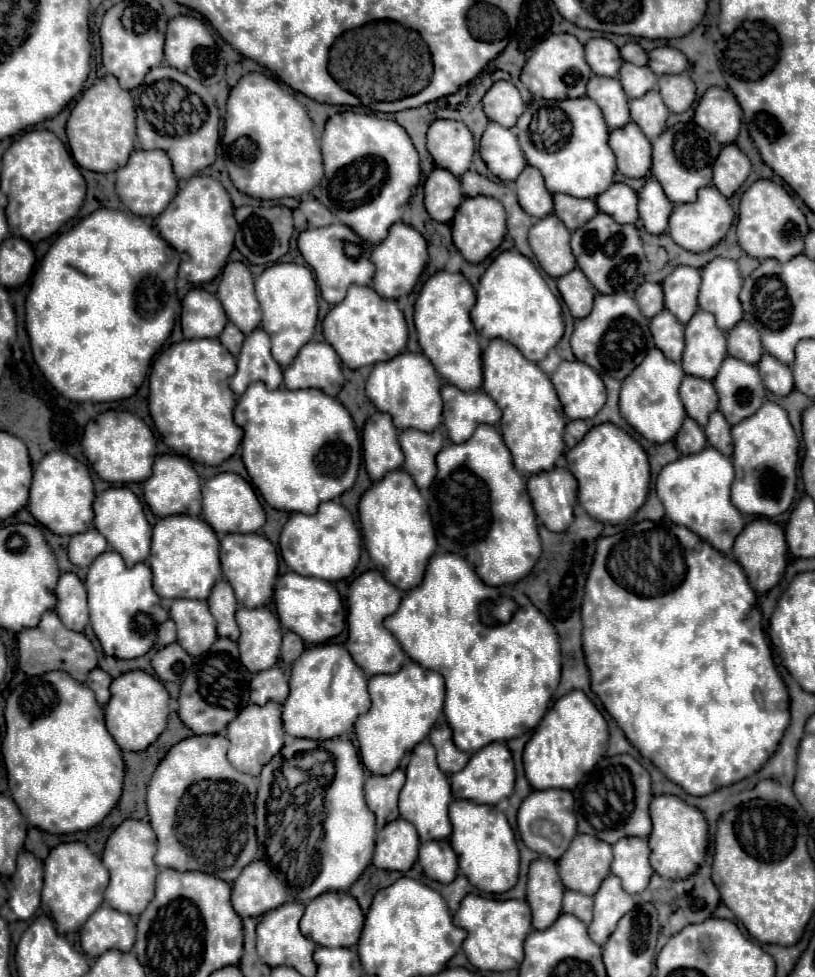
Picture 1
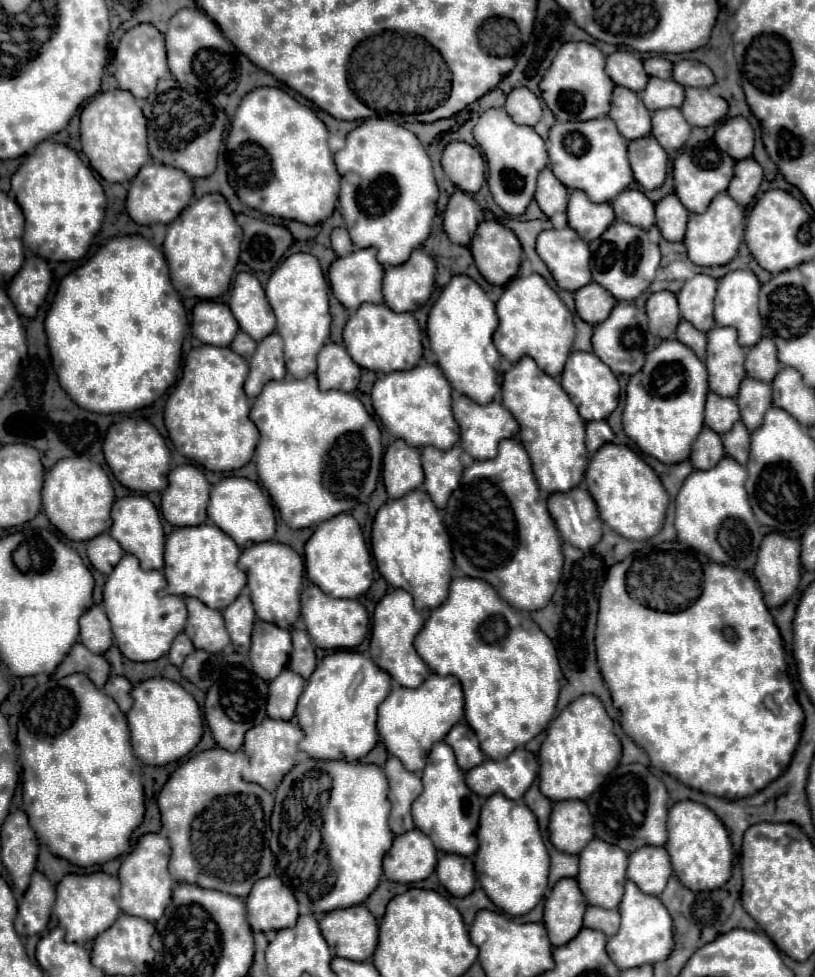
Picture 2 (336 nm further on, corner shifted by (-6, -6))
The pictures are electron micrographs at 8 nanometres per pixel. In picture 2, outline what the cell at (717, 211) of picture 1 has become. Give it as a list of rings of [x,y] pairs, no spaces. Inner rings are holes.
[[[717,194],[711,200],[711,206],[707,208],[705,214],[691,214],[689,224],[687,224],[687,234],[685,234],[685,246],[689,252],[689,258],[693,264],[699,266],[721,266],[731,262],[737,256],[741,238],[745,230],[745,212],[743,208],[727,194]]]

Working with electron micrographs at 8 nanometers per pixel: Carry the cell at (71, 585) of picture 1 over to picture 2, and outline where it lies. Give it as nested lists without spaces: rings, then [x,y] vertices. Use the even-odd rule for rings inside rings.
[[[93,606],[81,616],[81,636],[79,640],[83,646],[87,646],[93,654],[103,654],[113,644],[113,632],[109,618],[103,610],[103,606]]]

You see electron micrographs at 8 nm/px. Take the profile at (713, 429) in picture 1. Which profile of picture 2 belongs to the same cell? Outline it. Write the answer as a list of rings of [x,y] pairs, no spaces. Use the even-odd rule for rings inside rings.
[[[737,422],[731,432],[723,434],[723,446],[727,456],[735,458],[739,464],[745,464],[749,458],[749,430],[743,422]]]

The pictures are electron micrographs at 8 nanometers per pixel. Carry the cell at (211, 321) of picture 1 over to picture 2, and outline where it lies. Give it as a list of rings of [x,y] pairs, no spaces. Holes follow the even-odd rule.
[[[201,300],[193,308],[191,332],[203,344],[213,346],[229,346],[239,330],[235,316],[231,314],[229,306],[221,302]]]

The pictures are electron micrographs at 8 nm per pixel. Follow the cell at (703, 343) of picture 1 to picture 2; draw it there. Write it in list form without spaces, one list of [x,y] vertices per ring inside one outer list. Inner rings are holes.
[[[715,326],[707,332],[707,370],[709,388],[719,396],[735,398],[745,378],[745,348],[737,342],[735,328]]]

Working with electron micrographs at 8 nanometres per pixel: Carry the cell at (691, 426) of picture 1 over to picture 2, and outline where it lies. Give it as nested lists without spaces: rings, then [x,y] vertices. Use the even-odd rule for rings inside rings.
[[[703,428],[701,434],[697,436],[697,440],[693,442],[693,450],[691,450],[691,458],[689,458],[691,464],[697,470],[709,470],[723,456],[725,456],[725,450],[723,450],[721,436],[715,434],[711,428]]]

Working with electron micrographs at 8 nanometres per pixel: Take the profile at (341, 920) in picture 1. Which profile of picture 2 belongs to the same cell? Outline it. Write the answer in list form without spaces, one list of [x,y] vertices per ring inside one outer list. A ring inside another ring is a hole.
[[[363,906],[333,910],[319,922],[323,938],[335,956],[347,960],[369,960],[377,946],[377,920]]]

